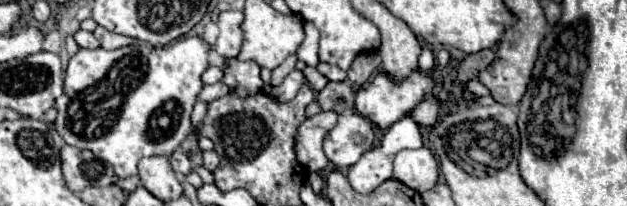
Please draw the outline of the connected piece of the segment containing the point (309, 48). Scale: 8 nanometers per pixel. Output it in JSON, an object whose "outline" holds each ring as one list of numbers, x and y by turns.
{"outline":[[306,23,304,31,306,31,306,39,300,45,296,57,300,61,304,61,308,67,316,67,320,63,320,59,318,59,318,39,320,39,320,33,318,33,318,29,312,23]]}

